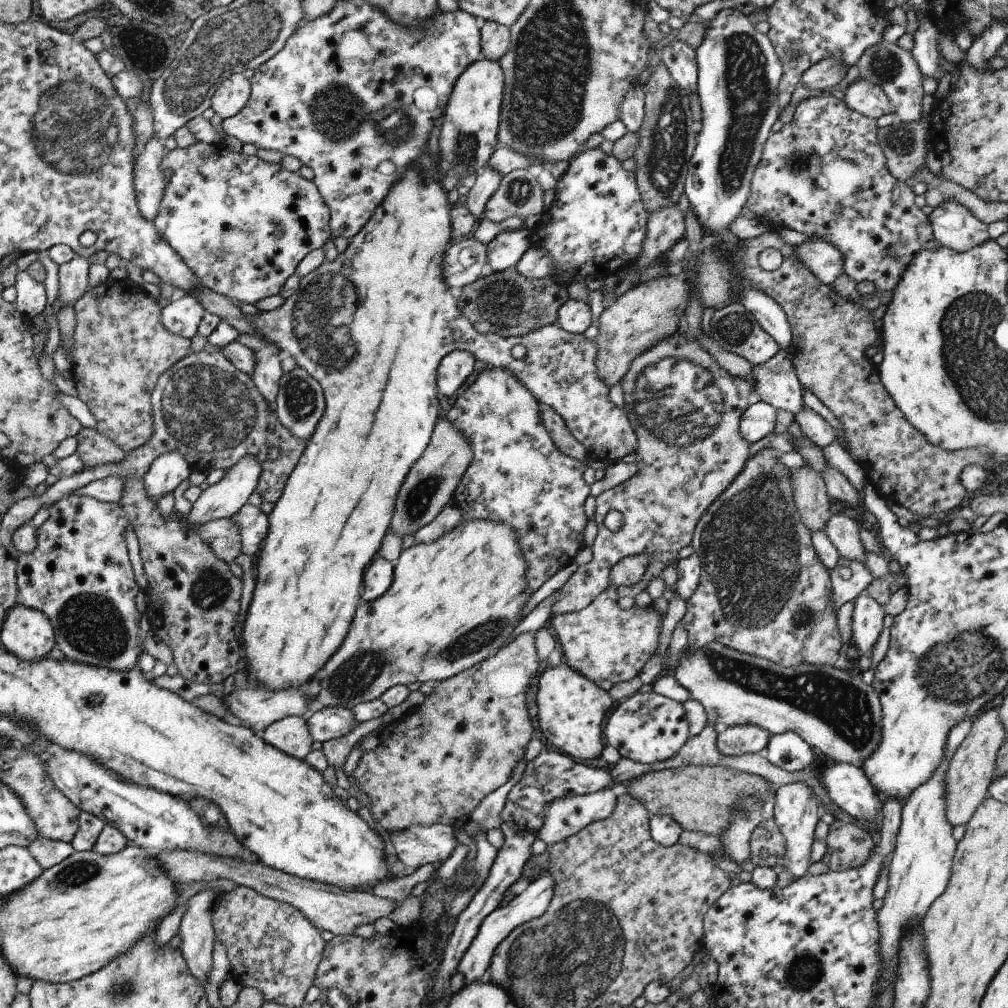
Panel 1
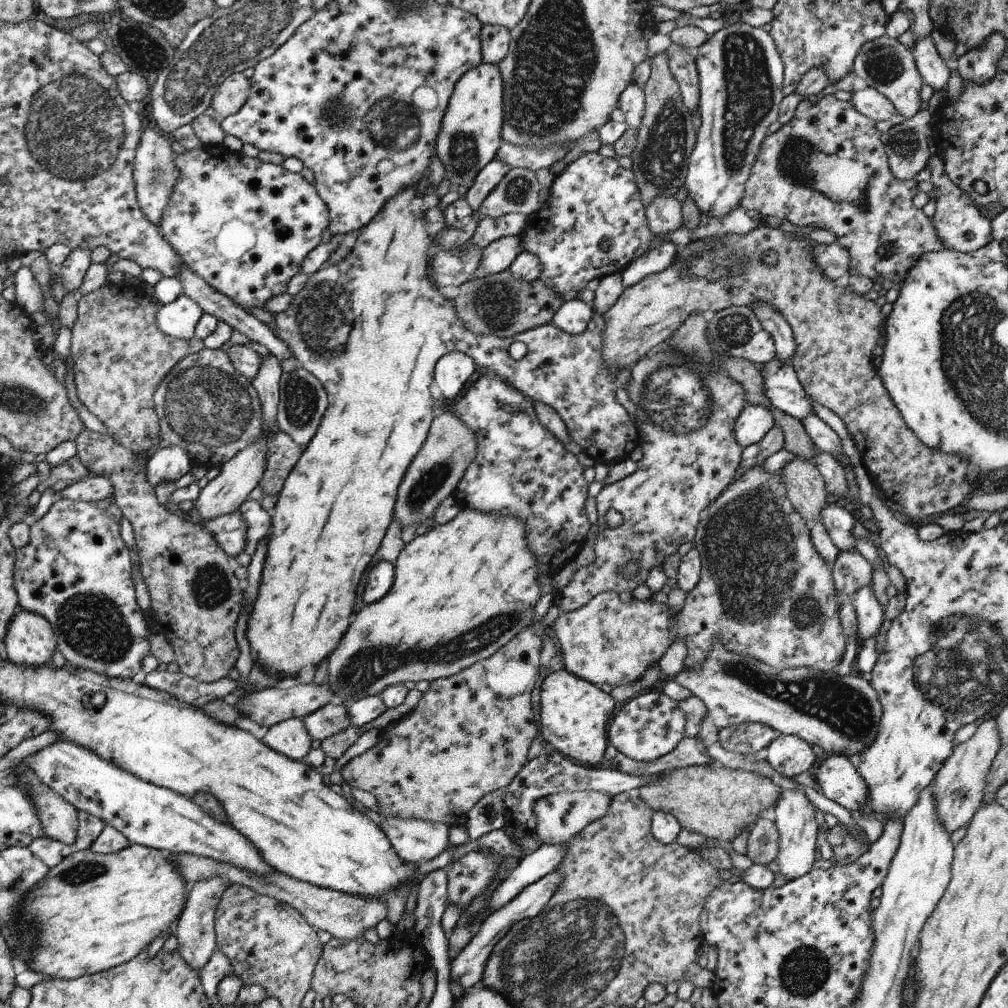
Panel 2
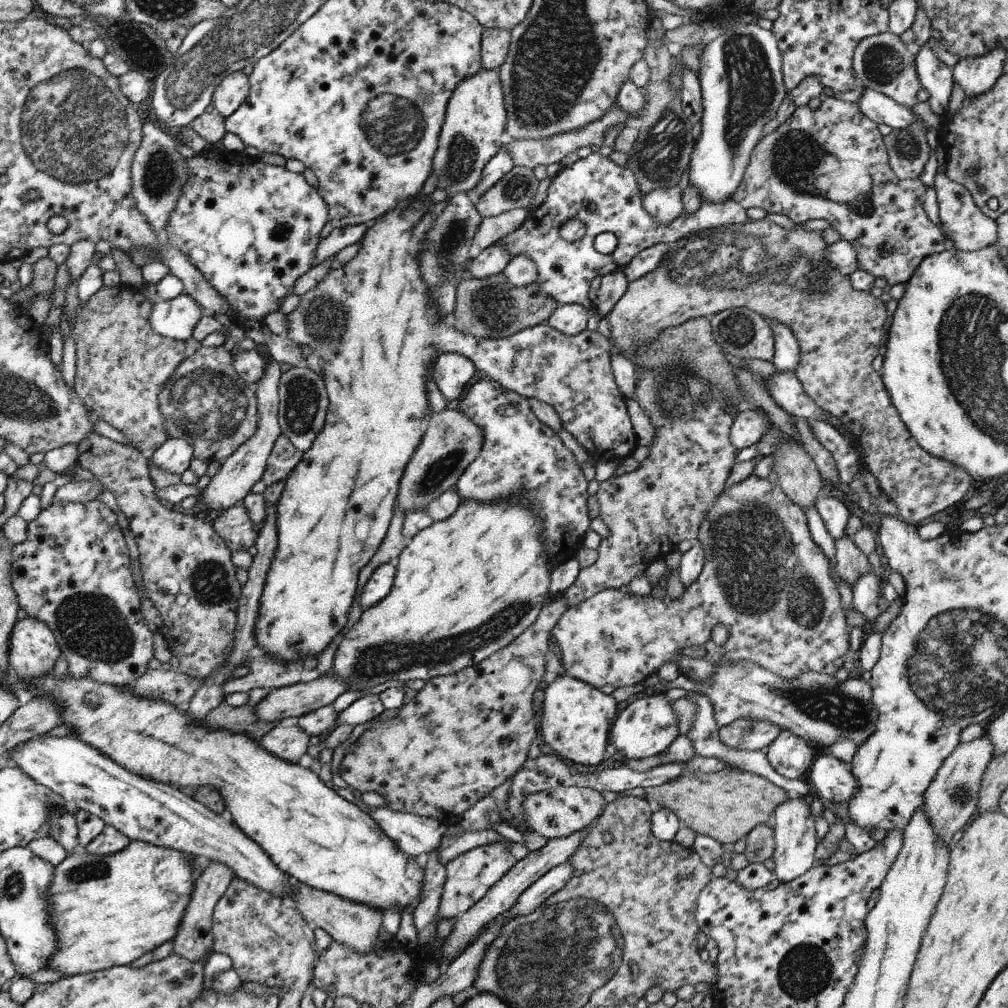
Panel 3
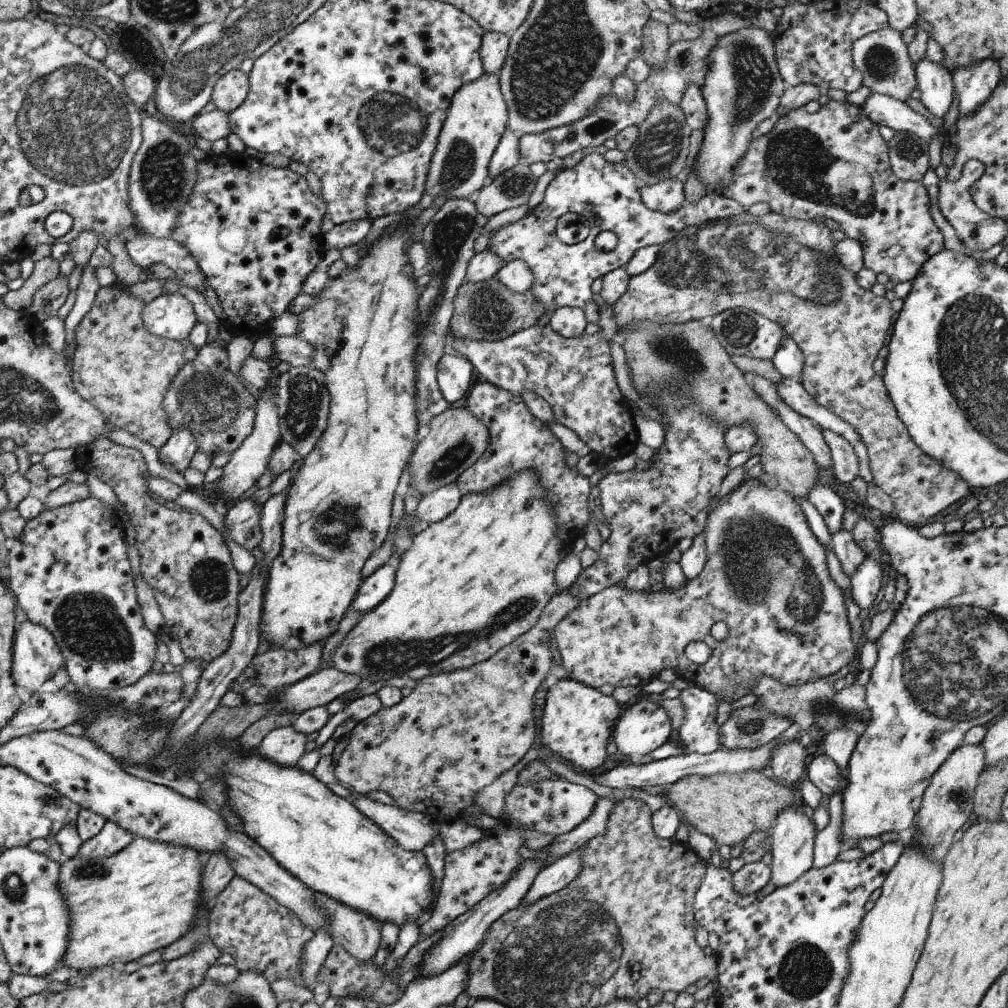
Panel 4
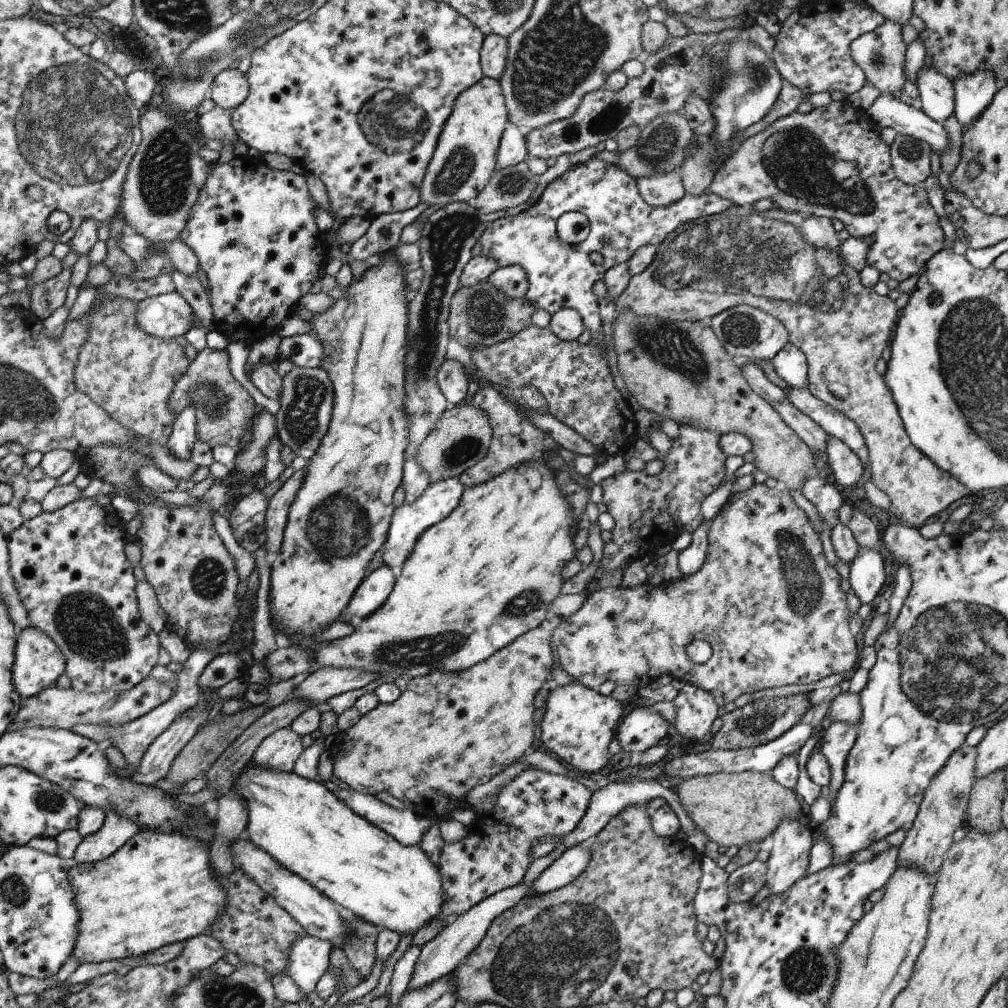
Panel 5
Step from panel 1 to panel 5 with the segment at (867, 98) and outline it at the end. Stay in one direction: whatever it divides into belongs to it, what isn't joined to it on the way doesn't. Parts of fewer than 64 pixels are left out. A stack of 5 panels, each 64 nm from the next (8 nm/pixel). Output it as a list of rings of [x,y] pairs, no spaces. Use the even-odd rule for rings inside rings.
[[[880,94],[866,112],[877,129],[889,127],[897,134],[926,142],[931,152],[938,154],[938,158],[949,147],[950,139],[942,123],[932,120],[922,110],[904,104],[893,95]]]

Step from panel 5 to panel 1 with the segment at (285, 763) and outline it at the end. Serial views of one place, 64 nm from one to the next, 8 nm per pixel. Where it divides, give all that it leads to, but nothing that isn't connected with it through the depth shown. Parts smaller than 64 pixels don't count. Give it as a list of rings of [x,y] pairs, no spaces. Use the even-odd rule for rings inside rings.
[[[291,716],[271,724],[265,731],[264,742],[271,743],[276,750],[292,755],[292,758],[305,760],[312,750],[312,736],[308,732],[304,718]]]

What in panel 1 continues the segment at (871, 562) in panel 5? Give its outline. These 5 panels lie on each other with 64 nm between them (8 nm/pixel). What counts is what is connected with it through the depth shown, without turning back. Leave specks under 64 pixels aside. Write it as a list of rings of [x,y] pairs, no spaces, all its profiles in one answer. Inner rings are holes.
[[[863,591],[854,601],[852,646],[856,656],[871,654],[888,618],[880,604]]]

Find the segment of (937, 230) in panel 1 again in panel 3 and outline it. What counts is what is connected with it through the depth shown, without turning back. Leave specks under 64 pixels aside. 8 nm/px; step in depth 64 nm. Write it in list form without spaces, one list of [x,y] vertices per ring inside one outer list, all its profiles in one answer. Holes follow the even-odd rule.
[[[937,172],[934,180],[934,189],[938,198],[940,209],[941,230],[946,238],[954,242],[957,250],[978,251],[985,247],[994,247],[998,242],[998,224],[996,220],[985,216],[974,203],[966,186],[953,182],[945,172]]]

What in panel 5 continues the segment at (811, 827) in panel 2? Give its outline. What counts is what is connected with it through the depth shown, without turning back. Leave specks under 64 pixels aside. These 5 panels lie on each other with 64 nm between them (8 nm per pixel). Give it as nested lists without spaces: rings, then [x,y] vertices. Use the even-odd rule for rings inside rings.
[[[782,819],[772,832],[772,850],[767,864],[766,885],[772,895],[782,894],[807,874],[810,849],[816,833],[798,819]]]

